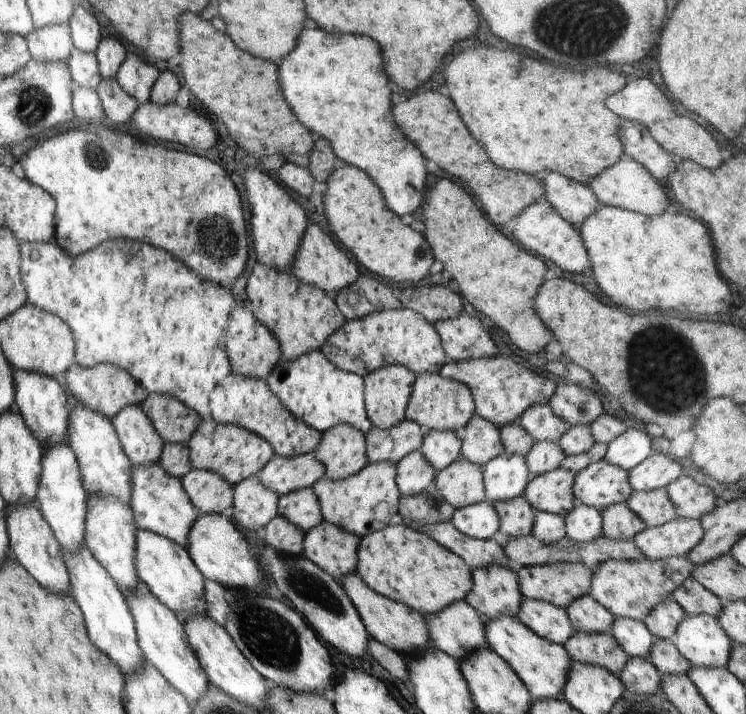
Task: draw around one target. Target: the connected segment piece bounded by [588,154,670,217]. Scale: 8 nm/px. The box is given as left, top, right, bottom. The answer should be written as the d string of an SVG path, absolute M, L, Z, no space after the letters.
M623 154L620 160L601 175L591 180L588 185L593 191L600 204L618 207L629 211L654 217L662 215L666 208L670 208L670 199L664 192L662 185L648 172L645 166Z

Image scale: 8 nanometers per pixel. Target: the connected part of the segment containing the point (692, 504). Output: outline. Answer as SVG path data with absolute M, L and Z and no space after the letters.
M682 474L665 487L678 517L700 520L716 507L717 497L712 489L699 484L692 476Z

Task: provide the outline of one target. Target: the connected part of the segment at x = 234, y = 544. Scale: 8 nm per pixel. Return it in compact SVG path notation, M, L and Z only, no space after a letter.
M201 514L189 530L187 551L192 562L205 579L217 582L226 589L256 589L260 586L265 572L248 548L244 535L223 514Z

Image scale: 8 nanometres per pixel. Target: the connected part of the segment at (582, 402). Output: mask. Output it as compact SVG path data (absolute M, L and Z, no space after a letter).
M558 384L548 404L558 418L571 426L589 425L605 412L597 395L594 388Z

